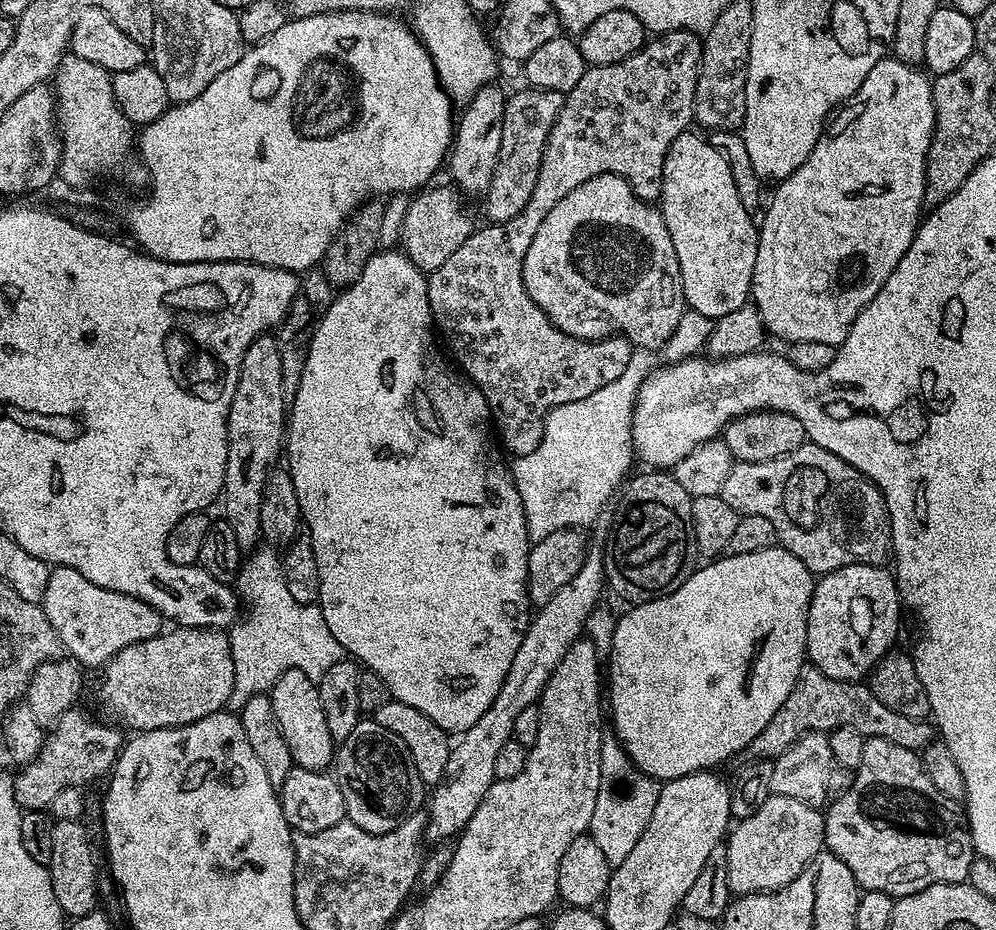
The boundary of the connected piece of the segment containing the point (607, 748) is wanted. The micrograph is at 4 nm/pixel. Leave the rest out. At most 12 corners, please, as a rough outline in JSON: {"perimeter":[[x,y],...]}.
{"perimeter":[[615,739],[600,746],[590,834],[606,862],[626,862],[661,785]]}

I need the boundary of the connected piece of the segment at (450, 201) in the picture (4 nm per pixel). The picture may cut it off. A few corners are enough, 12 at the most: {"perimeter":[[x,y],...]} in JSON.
{"perimeter":[[455,191],[407,201],[398,243],[425,274],[474,230]]}

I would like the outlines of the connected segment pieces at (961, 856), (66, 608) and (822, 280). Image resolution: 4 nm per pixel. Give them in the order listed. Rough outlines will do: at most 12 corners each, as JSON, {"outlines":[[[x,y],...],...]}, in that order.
{"outlines":[[[867,737],[824,812],[863,891],[967,881],[972,836],[917,753]],[[49,571],[42,607],[61,649],[103,669],[162,631],[149,604]],[[882,59],[775,185],[750,297],[838,346],[916,236],[932,80]]]}

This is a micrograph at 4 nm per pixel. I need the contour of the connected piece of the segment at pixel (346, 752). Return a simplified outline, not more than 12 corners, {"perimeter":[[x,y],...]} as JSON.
{"perimeter":[[374,718],[339,745],[347,819],[375,836],[417,815],[426,786]]}

